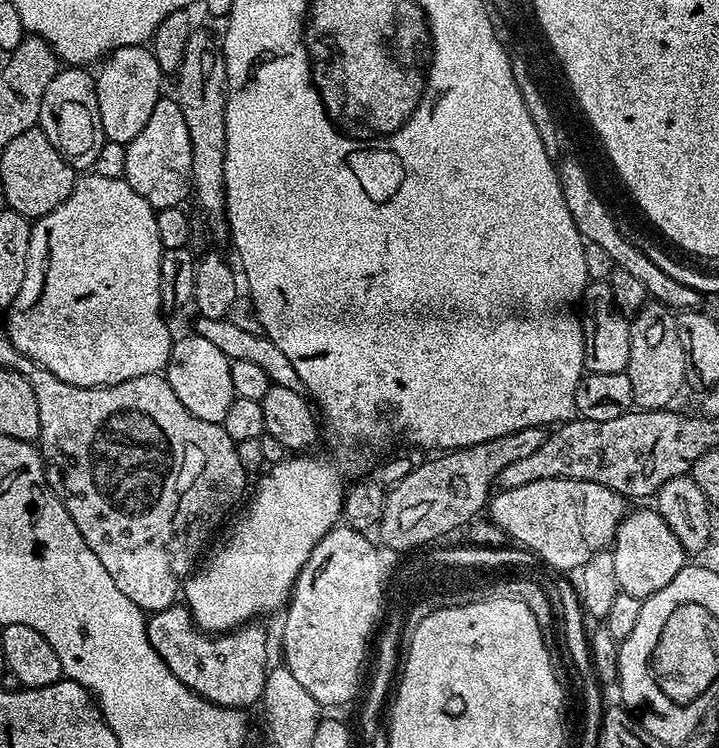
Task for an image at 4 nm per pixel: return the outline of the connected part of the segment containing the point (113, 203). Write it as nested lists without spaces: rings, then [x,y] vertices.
[[[84,174],[77,179],[74,190],[58,210],[50,210],[41,220],[35,221],[30,234],[30,254],[26,257],[26,279],[22,282],[22,290],[18,290],[18,298],[6,313],[8,325],[6,331],[10,342],[26,358],[34,358],[38,366],[50,370],[54,378],[62,378],[62,382],[70,382],[70,386],[82,386],[83,388],[105,388],[114,386],[118,382],[126,382],[130,378],[142,378],[142,374],[163,373],[168,367],[168,359],[172,353],[174,335],[168,329],[164,321],[165,313],[160,303],[160,259],[165,248],[162,242],[158,242],[158,222],[156,221],[157,209],[142,198],[128,185],[127,180],[118,178],[102,178],[95,174]]]

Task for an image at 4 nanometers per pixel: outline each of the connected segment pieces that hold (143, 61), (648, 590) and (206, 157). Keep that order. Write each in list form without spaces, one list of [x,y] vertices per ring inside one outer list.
[[[135,44],[122,46],[108,53],[99,68],[100,73],[97,71],[94,79],[98,94],[98,114],[102,122],[104,138],[127,146],[134,138],[138,138],[138,134],[142,134],[150,114],[154,111],[154,106],[162,99],[160,67],[151,47]]]
[[[651,507],[641,512],[629,511],[621,520],[616,539],[611,545],[615,565],[615,577],[619,591],[634,594],[641,602],[650,594],[662,590],[666,582],[678,574],[686,563],[686,553],[682,542],[674,538],[674,530],[666,526],[666,522]]]
[[[193,30],[190,42],[186,42],[186,54],[180,71],[175,73],[174,99],[182,106],[182,118],[186,118],[186,130],[190,130],[190,154],[192,155],[192,192],[196,204],[208,215],[207,230],[213,237],[227,241],[228,221],[226,212],[226,102],[228,101],[228,75],[224,65],[224,53],[212,41],[208,32]]]

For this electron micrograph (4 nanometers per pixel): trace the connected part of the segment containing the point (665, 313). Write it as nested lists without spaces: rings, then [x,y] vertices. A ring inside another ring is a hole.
[[[649,302],[630,320],[630,362],[628,363],[630,386],[634,390],[634,405],[640,410],[664,410],[684,388],[684,379],[690,376],[688,349],[680,327],[676,325],[673,309],[665,304]]]

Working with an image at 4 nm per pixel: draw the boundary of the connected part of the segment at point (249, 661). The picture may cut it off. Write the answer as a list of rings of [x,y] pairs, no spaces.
[[[177,602],[166,610],[153,612],[147,617],[148,637],[150,646],[170,666],[170,670],[192,692],[197,692],[203,700],[211,704],[220,704],[224,708],[247,709],[247,704],[252,704],[261,699],[264,694],[264,683],[270,671],[268,664],[268,636],[259,627],[259,623],[253,622],[244,625],[243,628],[233,628],[230,632],[209,634],[199,631],[193,622],[191,614],[183,603]]]

